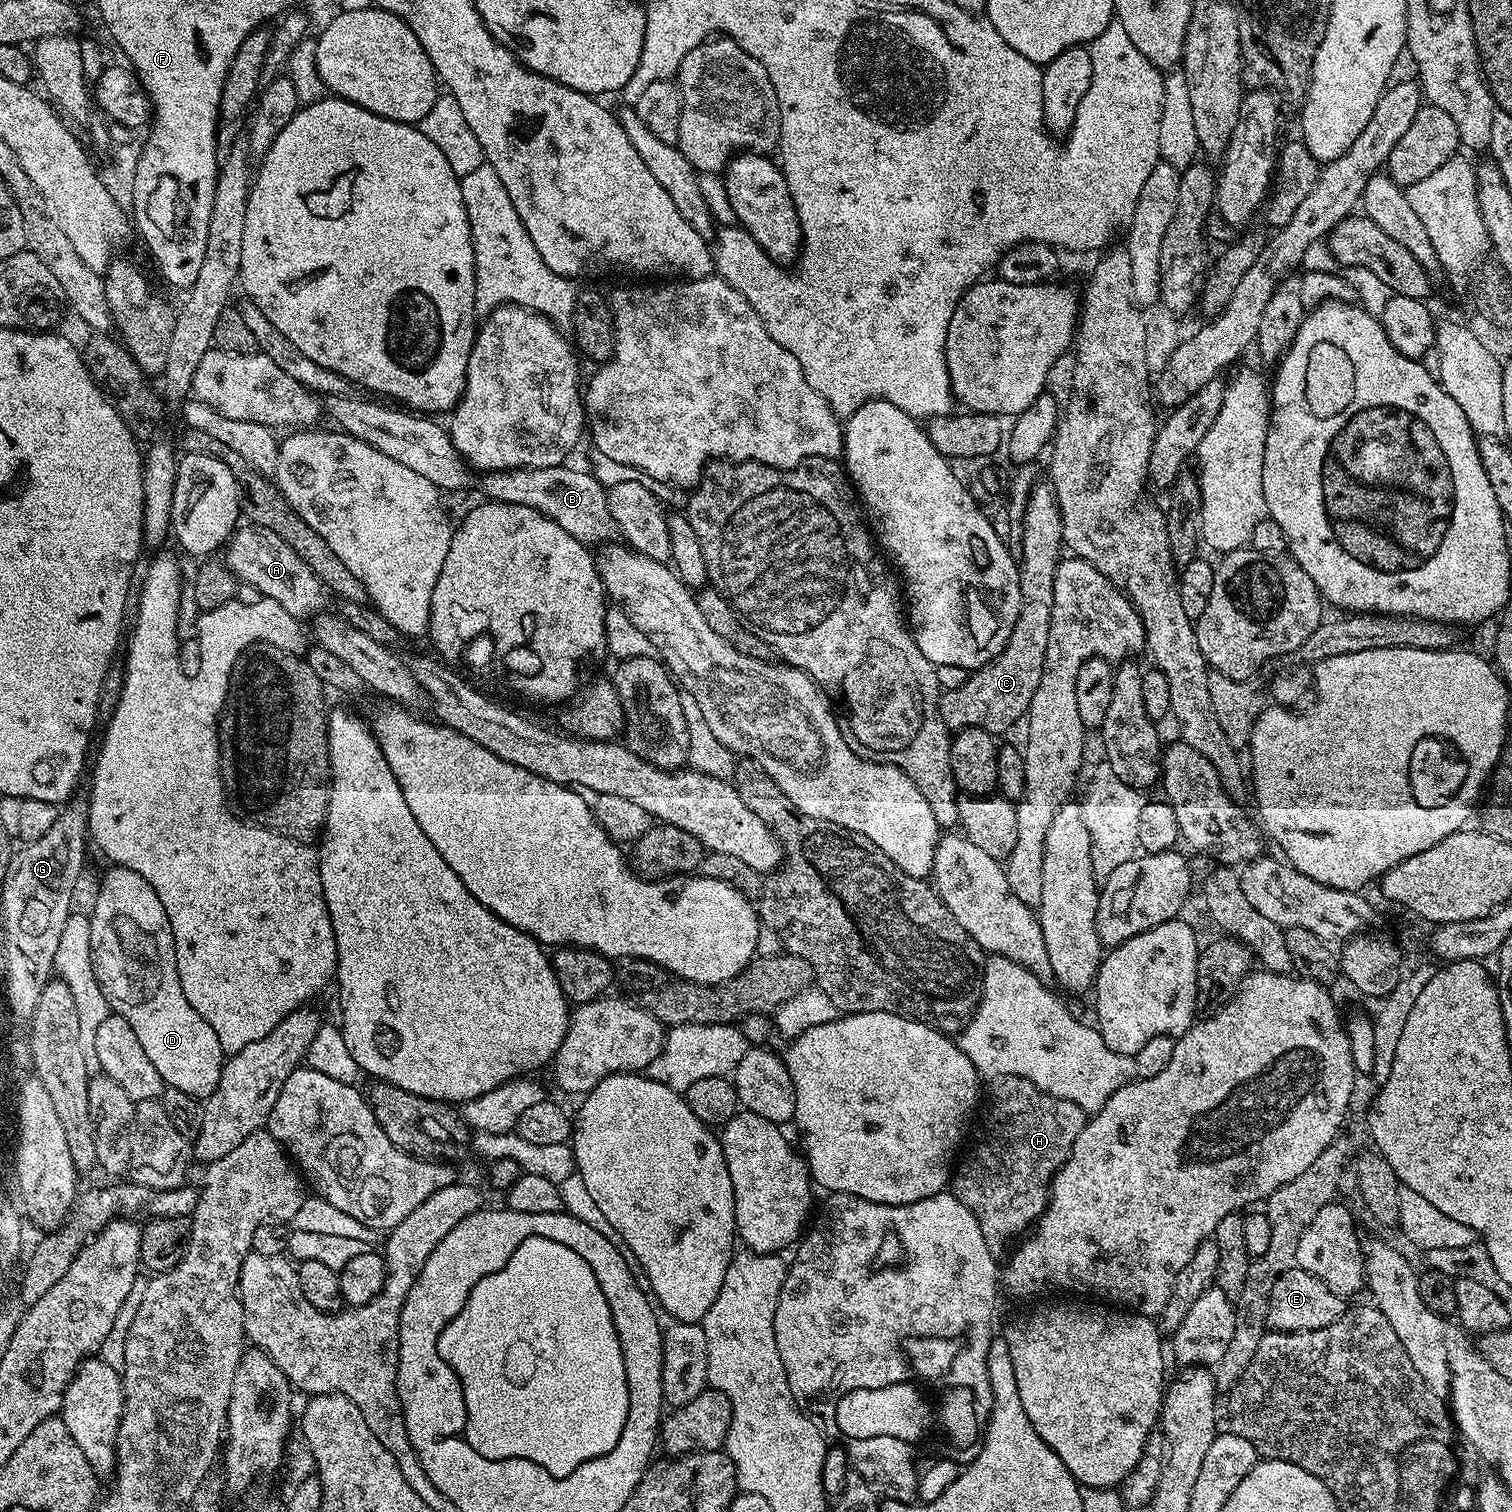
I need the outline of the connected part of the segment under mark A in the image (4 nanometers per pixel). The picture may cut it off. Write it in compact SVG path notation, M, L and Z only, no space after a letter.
M244 522L235 529L233 535L228 537L227 548L226 567L229 572L235 574L241 585L249 584L261 597L278 601L291 616L297 618L305 618L304 616L310 615L319 606L320 596L316 591L321 591L322 585L317 580L314 570L310 570L310 566L306 566L306 562L302 562L302 558L298 558L298 554L294 554L294 550L290 550L290 546L286 546L286 542L282 542L282 538L278 538L278 534L270 534L270 530Z

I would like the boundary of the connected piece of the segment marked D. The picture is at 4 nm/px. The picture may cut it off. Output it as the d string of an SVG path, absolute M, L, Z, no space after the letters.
M123 866L109 869L100 880L100 893L92 904L92 920L87 921L92 969L100 984L99 995L112 1007L109 1009L115 1015L130 1022L130 1030L134 1030L142 1050L146 1050L150 1062L154 1062L154 1070L162 1074L167 1087L177 1088L197 1098L211 1097L220 1081L226 1054L210 1022L206 1022L206 1018L202 1018L202 1014L186 1002L186 994L182 994L182 982L178 978L176 965L176 943L166 910L154 886L150 886L142 874Z

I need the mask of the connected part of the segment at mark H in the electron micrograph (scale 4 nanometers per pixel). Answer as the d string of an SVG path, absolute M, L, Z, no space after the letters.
M1005 1076L993 1084L996 1085L988 1096L984 1117L976 1128L976 1141L965 1154L964 1161L957 1168L955 1165L950 1188L962 1202L962 1206L966 1206L970 1214L978 1218L978 1226L989 1248L993 1253L1000 1254L1007 1240L1015 1241L1023 1237L1044 1215L1048 1207L1052 1178L1068 1161L1074 1142L1084 1129L1086 1114L1074 1102L1066 1102L1062 1098L1046 1094L1026 1078Z

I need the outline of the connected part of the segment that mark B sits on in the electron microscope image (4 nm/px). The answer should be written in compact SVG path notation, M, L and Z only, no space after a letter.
M569 466L550 469L516 468L489 471L483 478L484 492L489 501L497 504L530 506L549 516L585 546L603 545L617 539L616 523L608 509L605 485L597 482L591 471L575 472Z

